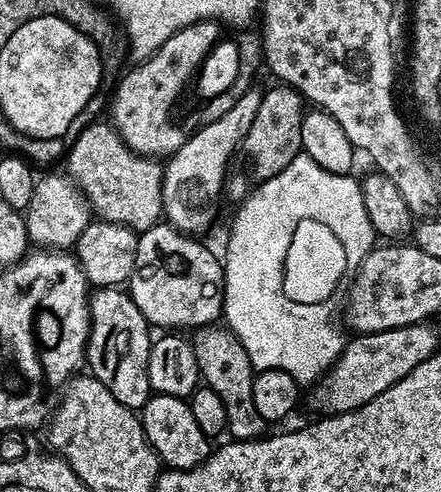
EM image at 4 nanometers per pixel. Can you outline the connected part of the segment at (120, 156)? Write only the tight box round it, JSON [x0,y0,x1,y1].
[66,121,164,231]

